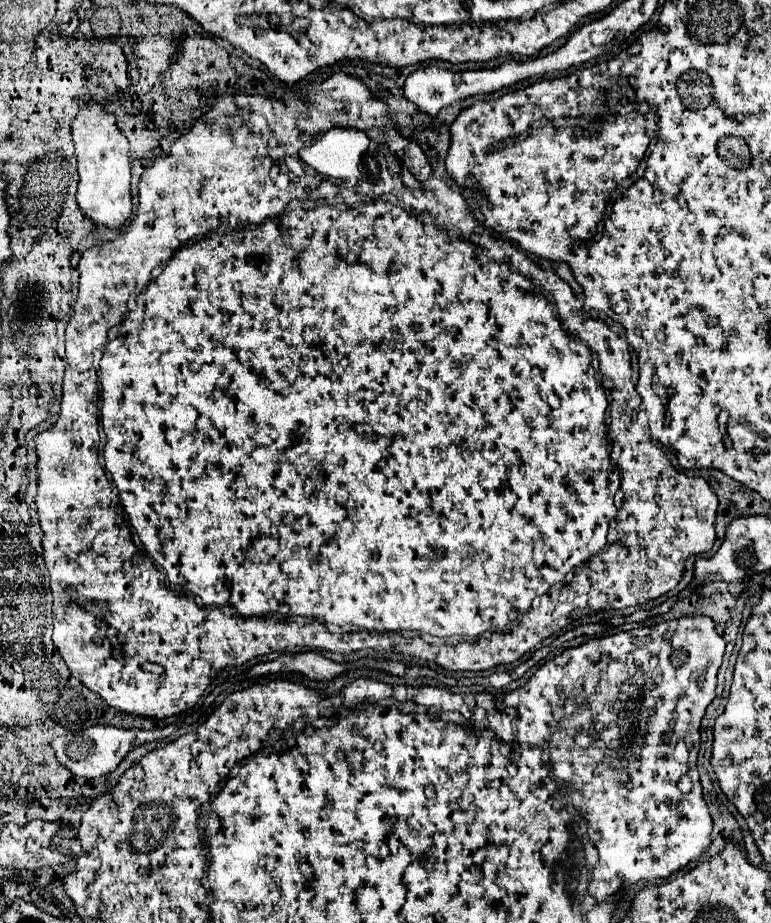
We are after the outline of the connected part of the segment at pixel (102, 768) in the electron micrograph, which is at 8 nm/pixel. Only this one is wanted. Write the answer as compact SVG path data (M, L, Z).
M91 726L83 730L79 736L61 736L51 742L51 748L57 756L57 760L75 776L85 776L85 778L99 778L105 776L107 772L115 770L117 764L125 758L125 754L141 744L151 740L147 732L143 730L123 730L123 728L113 728L113 726Z

